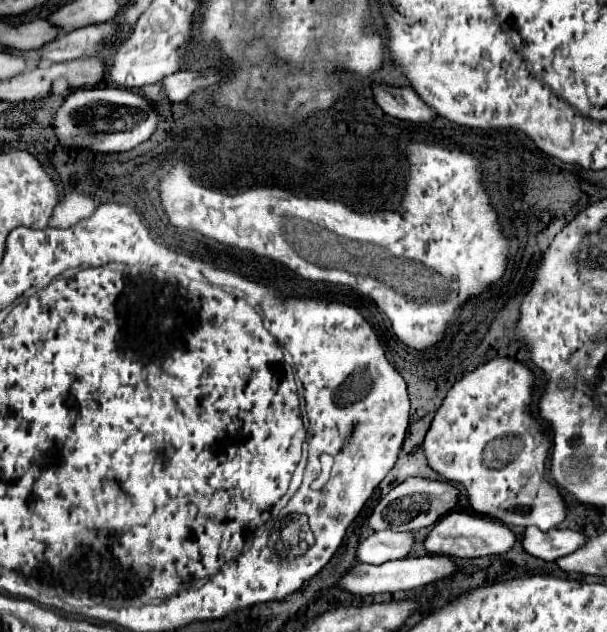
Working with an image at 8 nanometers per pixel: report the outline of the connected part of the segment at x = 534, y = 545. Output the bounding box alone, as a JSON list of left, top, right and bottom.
[522,527,584,561]

